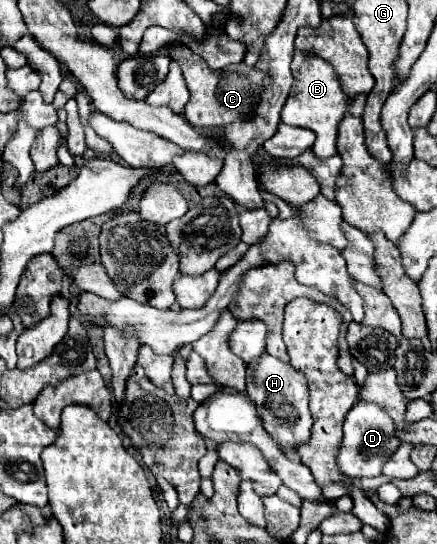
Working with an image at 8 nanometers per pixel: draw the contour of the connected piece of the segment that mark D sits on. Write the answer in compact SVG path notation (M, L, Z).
M359 400L345 416L343 444L337 458L337 466L345 476L355 478L355 480L363 476L379 476L381 468L385 466L385 460L393 456L399 444L401 444L401 438L395 434L395 424L391 416L385 410L381 410L381 406Z

